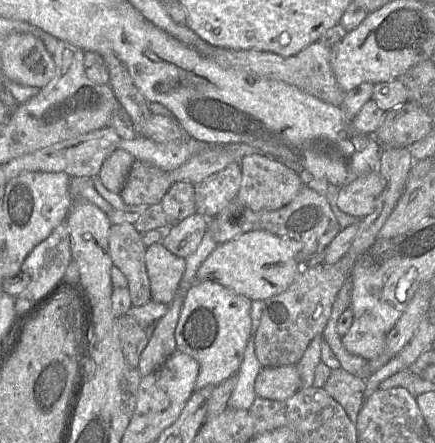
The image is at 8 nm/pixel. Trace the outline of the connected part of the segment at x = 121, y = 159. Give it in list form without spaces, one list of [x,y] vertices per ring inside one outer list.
[[[116,149],[102,164],[99,178],[105,187],[113,193],[120,193],[126,182],[134,156],[122,149]]]

